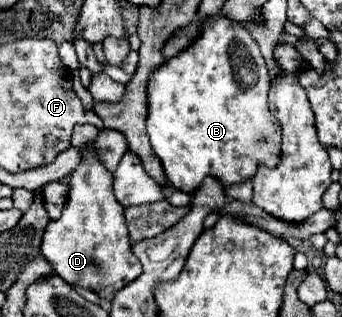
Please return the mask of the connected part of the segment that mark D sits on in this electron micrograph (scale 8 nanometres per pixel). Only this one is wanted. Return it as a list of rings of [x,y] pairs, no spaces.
[[[75,125],[71,147],[81,153],[81,163],[69,175],[69,197],[63,207],[63,215],[57,221],[49,221],[41,239],[41,253],[51,263],[53,271],[65,279],[69,285],[85,287],[97,293],[103,301],[111,301],[111,297],[125,287],[127,283],[135,281],[141,275],[141,263],[131,251],[129,229],[125,229],[125,207],[113,197],[113,173],[101,165],[101,159],[93,153],[93,141],[97,139],[99,129],[95,125]]]

